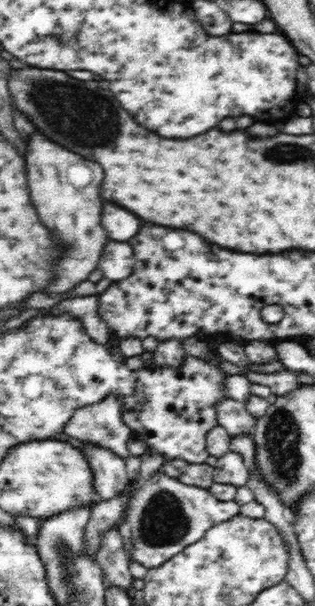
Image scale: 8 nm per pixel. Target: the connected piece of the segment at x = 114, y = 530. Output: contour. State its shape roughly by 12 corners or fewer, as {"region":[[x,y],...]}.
{"region":[[118,525],[103,533],[95,560],[110,585],[124,590],[134,578]]}

